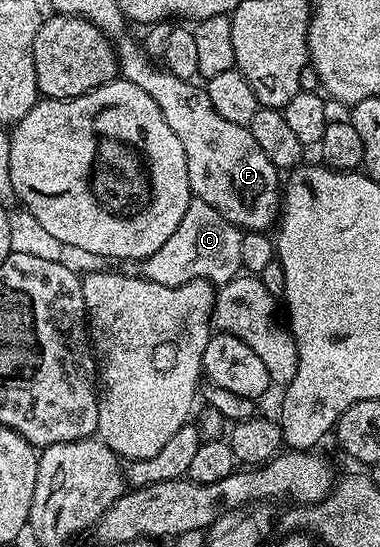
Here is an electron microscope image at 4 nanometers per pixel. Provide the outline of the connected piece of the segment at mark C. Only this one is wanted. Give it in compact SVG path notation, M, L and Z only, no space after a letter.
M192 197L181 223L153 255L138 263L138 273L146 280L167 287L177 287L196 279L205 279L215 286L227 284L242 269L242 229L224 218L203 199Z

